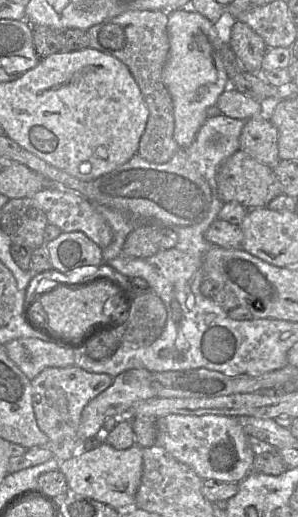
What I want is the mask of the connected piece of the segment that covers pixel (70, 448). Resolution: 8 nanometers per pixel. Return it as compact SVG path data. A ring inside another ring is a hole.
M77 366L48 367L31 380L32 405L37 424L48 437L48 448L59 462L68 460L83 449L79 438L81 414L85 406L112 383L114 377L88 372Z

